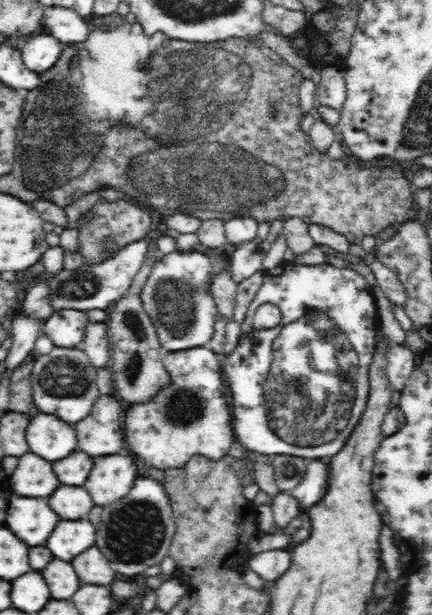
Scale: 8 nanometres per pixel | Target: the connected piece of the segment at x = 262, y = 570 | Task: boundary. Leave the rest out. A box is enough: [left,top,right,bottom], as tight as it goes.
[247,550,292,585]

